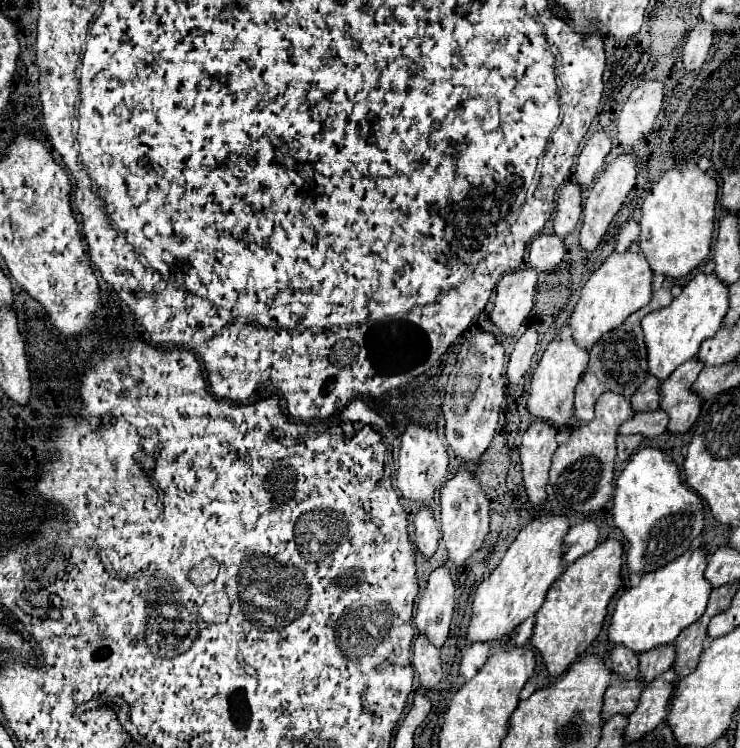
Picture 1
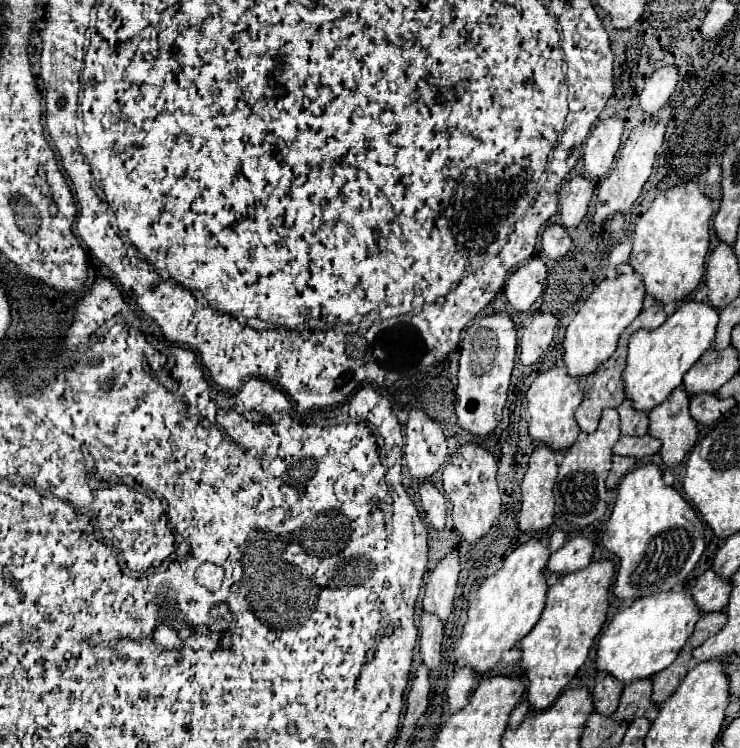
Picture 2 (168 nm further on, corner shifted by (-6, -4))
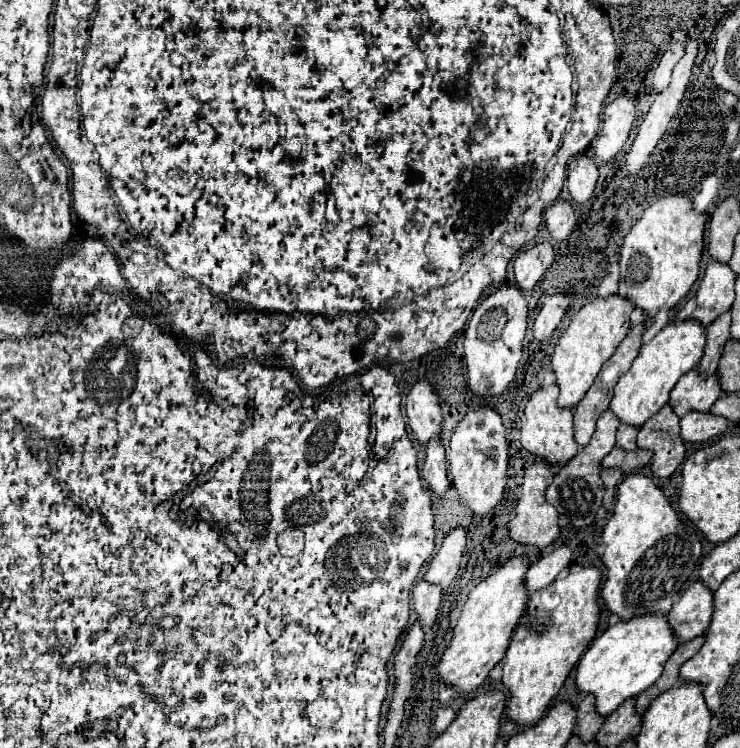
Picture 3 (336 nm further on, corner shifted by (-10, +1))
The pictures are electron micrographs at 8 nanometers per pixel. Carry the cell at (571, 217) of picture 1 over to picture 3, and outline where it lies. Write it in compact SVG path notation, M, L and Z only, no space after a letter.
M579 154L567 166L567 188L575 204L583 204L593 196L595 182L599 178L593 158Z

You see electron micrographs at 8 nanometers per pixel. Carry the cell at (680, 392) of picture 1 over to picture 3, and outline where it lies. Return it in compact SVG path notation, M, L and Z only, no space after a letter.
M671 406L661 408L659 414L655 414L637 434L637 446L643 450L653 452L651 456L651 472L655 478L669 478L679 464L683 462L685 456L685 446L679 440L679 418L671 412Z

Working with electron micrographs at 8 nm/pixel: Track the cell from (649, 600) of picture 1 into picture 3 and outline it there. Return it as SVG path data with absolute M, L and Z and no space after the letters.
M641 616L629 622L617 622L595 638L589 650L581 656L575 686L579 692L591 694L595 698L595 712L607 718L619 704L627 698L635 698L661 676L663 666L675 648L677 640L673 638L665 616Z

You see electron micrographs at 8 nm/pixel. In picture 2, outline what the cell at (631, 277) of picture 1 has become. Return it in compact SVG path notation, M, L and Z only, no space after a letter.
M629 271L613 279L603 279L567 327L563 341L567 371L571 371L571 375L583 377L593 373L603 361L607 361L607 357L611 357L611 353L617 347L619 335L641 313L643 299L645 299L645 283L639 273Z

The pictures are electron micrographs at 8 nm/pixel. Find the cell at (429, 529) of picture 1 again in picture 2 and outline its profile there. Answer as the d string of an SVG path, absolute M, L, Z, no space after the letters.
M425 481L423 485L419 485L419 495L421 495L421 505L425 511L427 523L435 531L443 531L445 529L445 515L447 515L445 497L435 489L435 485L431 481Z

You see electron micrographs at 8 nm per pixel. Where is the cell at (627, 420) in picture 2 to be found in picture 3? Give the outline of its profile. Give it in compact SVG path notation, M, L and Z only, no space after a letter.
M619 424L619 430L617 430L617 448L621 450L635 450L637 444L635 444L635 436L637 436L637 428L627 428L625 424Z

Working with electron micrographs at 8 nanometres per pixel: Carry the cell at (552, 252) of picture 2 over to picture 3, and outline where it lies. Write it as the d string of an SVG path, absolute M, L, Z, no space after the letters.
M559 198L555 200L547 210L545 210L545 224L547 230L551 232L551 238L555 242L561 242L565 238L569 238L569 234L573 232L573 226L577 222L575 210L571 206L571 202Z

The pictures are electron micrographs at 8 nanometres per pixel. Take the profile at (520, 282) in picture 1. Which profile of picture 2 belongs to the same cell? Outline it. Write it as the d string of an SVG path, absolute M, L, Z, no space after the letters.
M533 257L529 259L529 263L521 265L509 277L505 287L505 295L511 309L517 313L527 313L531 305L539 299L545 277L547 277L547 269L539 257Z

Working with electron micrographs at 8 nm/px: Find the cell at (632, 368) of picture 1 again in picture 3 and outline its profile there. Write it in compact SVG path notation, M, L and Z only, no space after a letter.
M637 324L637 326L633 326L633 328L629 330L627 338L619 344L619 348L617 348L617 352L613 354L613 358L603 366L603 370L601 370L599 376L595 378L595 384L589 388L587 396L583 398L583 402L575 408L573 424L575 424L575 442L577 442L579 446L587 446L587 444L589 444L589 440L591 440L591 436L593 436L593 432L595 432L595 420L607 410L607 404L611 402L611 392L613 392L617 380L627 372L627 368L631 366L631 362L635 360L639 348L641 348L641 336L643 336L643 324Z

